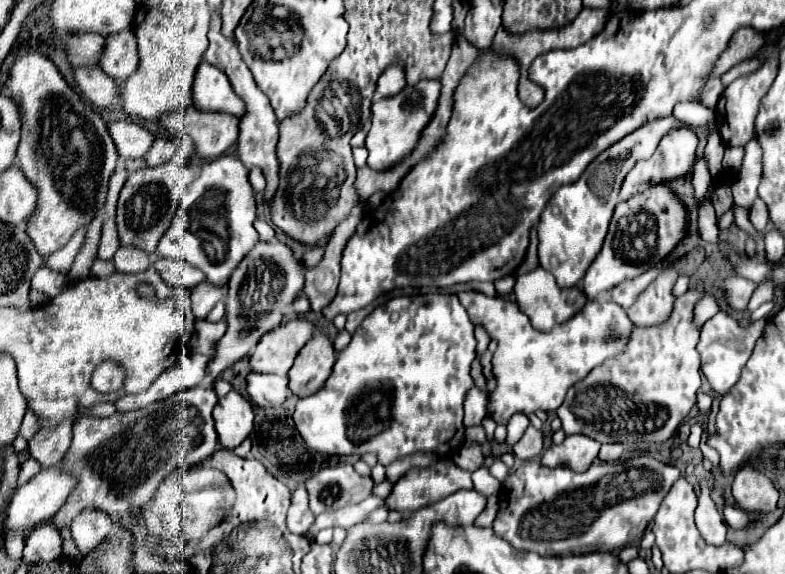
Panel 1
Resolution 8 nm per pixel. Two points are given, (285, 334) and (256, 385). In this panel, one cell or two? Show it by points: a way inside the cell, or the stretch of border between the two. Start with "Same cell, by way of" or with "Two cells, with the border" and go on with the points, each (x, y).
Two cells, with the border (253, 370), (257, 372), (257, 368), (261, 368), (261, 372), (269, 370), (269, 374), (279, 376), (287, 376), (287, 372), (289, 372)

